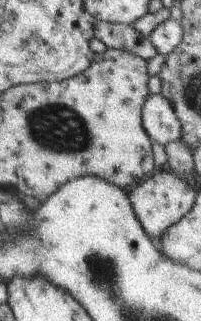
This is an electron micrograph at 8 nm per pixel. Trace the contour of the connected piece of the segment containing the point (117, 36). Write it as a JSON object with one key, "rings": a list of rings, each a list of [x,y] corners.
{"rings":[[[103,21],[93,23],[94,37],[107,48],[129,51],[144,61],[154,58],[158,53],[148,37],[142,37],[131,25],[111,24]]]}

